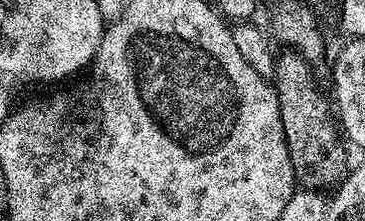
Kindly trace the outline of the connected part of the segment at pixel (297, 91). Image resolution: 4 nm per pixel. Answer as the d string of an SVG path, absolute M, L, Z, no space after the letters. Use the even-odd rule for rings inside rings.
M286 49L283 50L283 52L283 55L281 52L281 54L277 56L272 82L274 85L274 92L276 92L276 94L278 95L278 104L280 105L280 121L284 125L284 137L286 138L286 144L288 145L288 149L290 150L290 160L292 161L292 169L294 170L297 182L301 184L303 188L309 189L311 191L325 192L327 190L326 187L330 187L329 189L337 188L338 184L341 183L348 174L348 163L346 167L347 144L344 142L343 136L340 134L340 127L339 124L336 122L336 115L335 112L332 110L331 100L328 98L327 92L325 95L325 93L322 92L320 88L318 88L318 79L316 76L314 76L313 69L310 68L313 67L311 60L305 59L305 57L298 54L297 50L294 49Z

